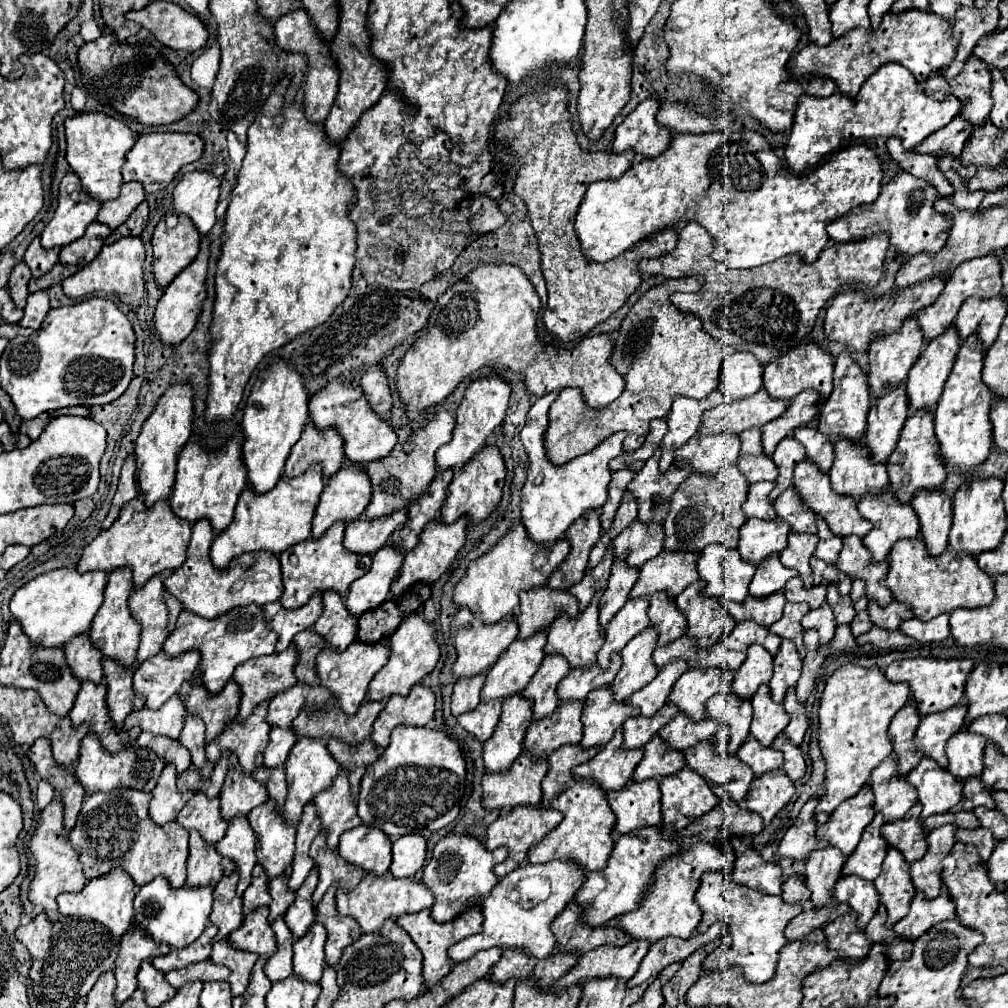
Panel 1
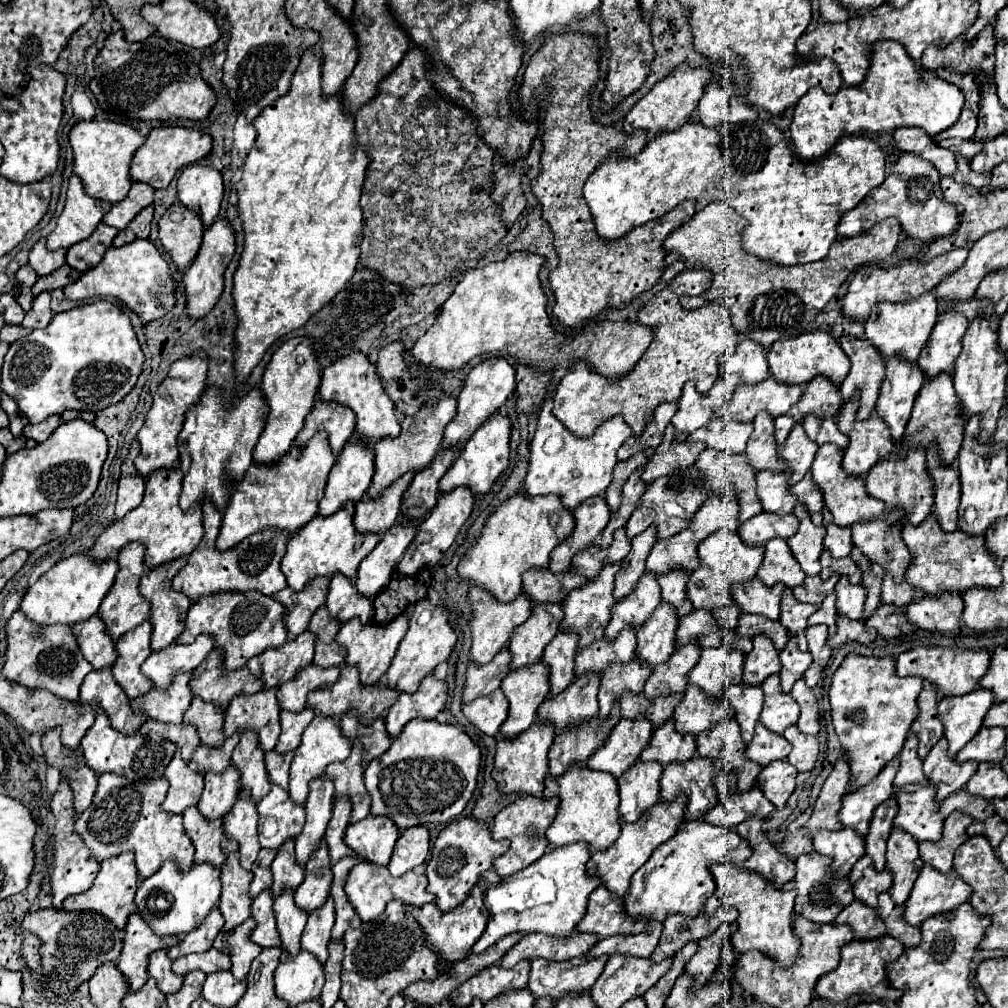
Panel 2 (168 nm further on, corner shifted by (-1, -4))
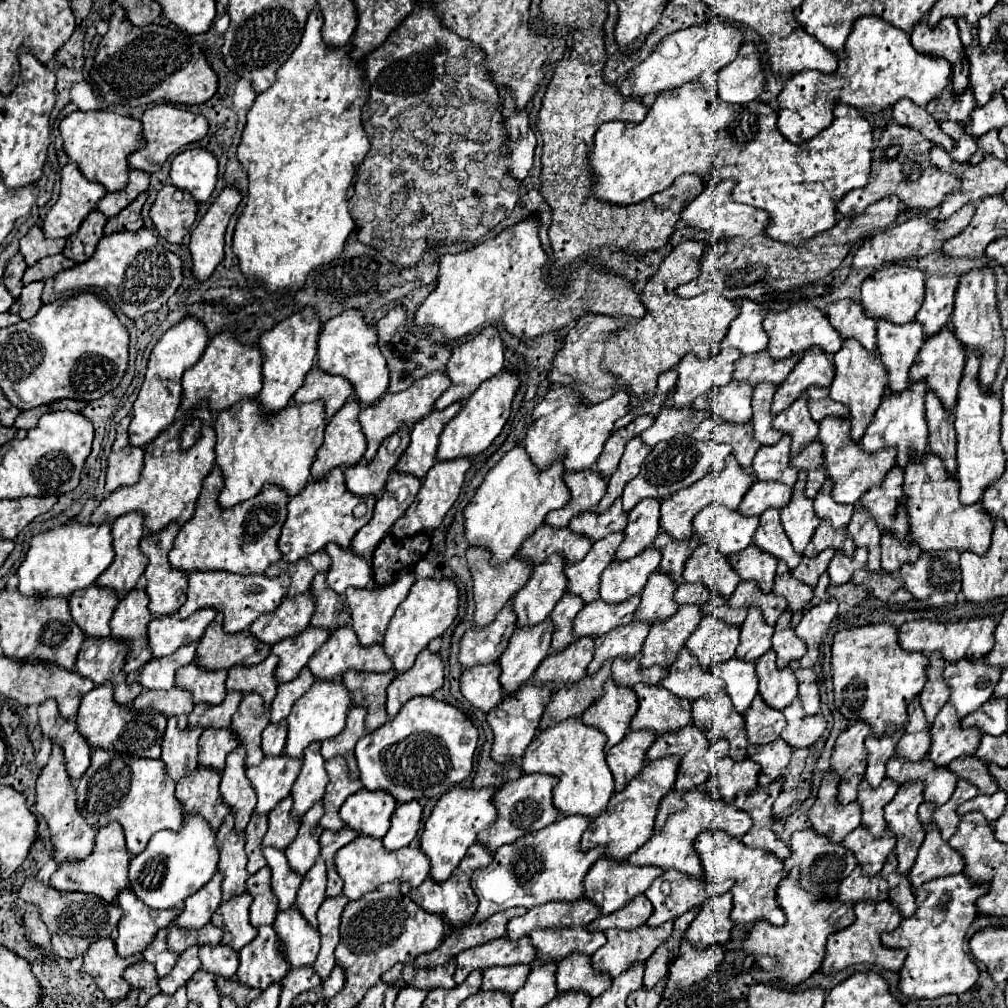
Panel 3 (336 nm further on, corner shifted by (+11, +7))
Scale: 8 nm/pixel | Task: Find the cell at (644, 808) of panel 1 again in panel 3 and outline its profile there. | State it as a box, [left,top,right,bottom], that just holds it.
[607,729,655,791]

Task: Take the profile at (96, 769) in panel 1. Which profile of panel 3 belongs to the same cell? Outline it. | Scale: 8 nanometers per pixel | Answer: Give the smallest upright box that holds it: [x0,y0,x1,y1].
[77,681,167,757]

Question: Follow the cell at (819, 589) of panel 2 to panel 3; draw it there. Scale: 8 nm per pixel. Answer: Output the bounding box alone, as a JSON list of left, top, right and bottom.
[791,549,835,587]

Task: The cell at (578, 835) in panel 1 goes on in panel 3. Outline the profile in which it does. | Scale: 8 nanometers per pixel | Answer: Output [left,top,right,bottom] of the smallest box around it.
[523,717,613,817]

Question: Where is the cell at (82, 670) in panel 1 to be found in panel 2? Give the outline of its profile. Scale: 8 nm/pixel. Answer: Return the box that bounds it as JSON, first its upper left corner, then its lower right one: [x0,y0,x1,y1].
[71,616,117,670]

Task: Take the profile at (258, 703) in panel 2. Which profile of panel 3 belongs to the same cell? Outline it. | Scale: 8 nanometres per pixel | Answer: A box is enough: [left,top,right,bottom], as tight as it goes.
[227,653,279,705]

